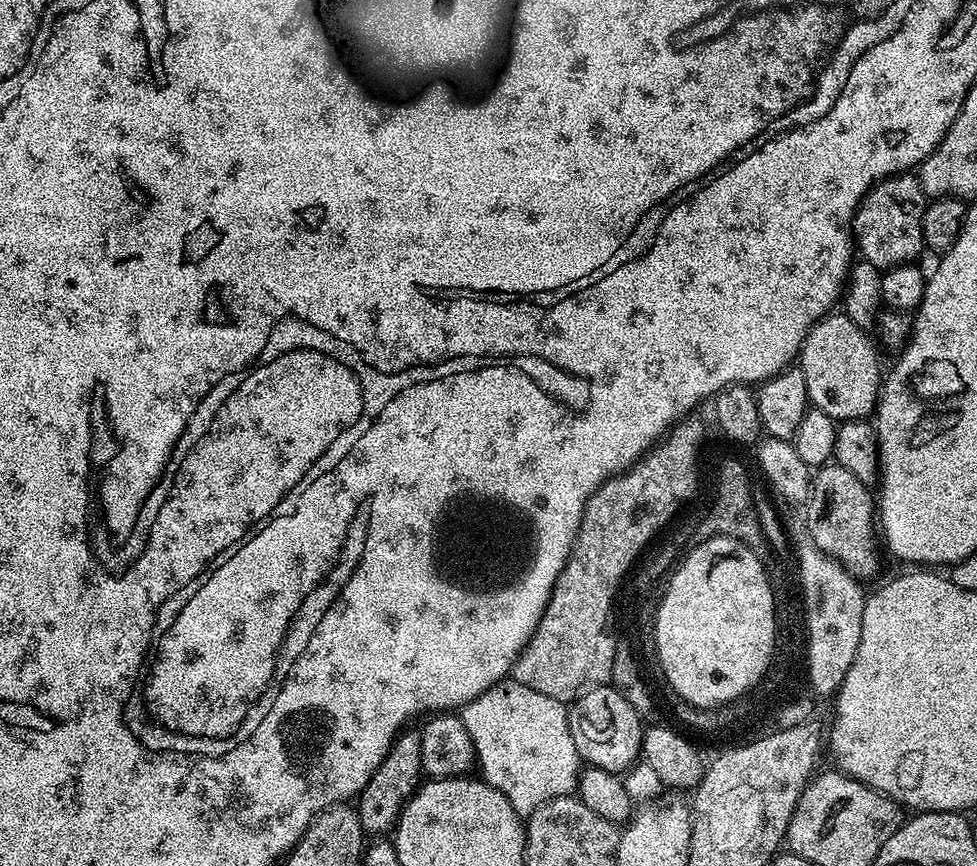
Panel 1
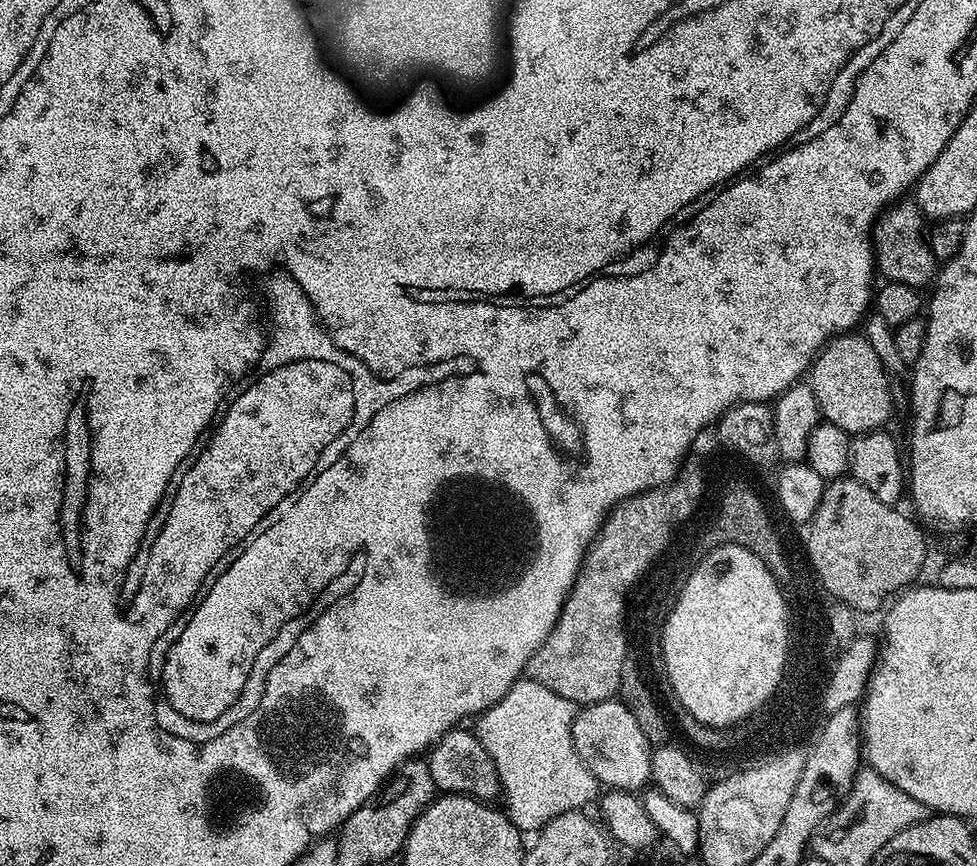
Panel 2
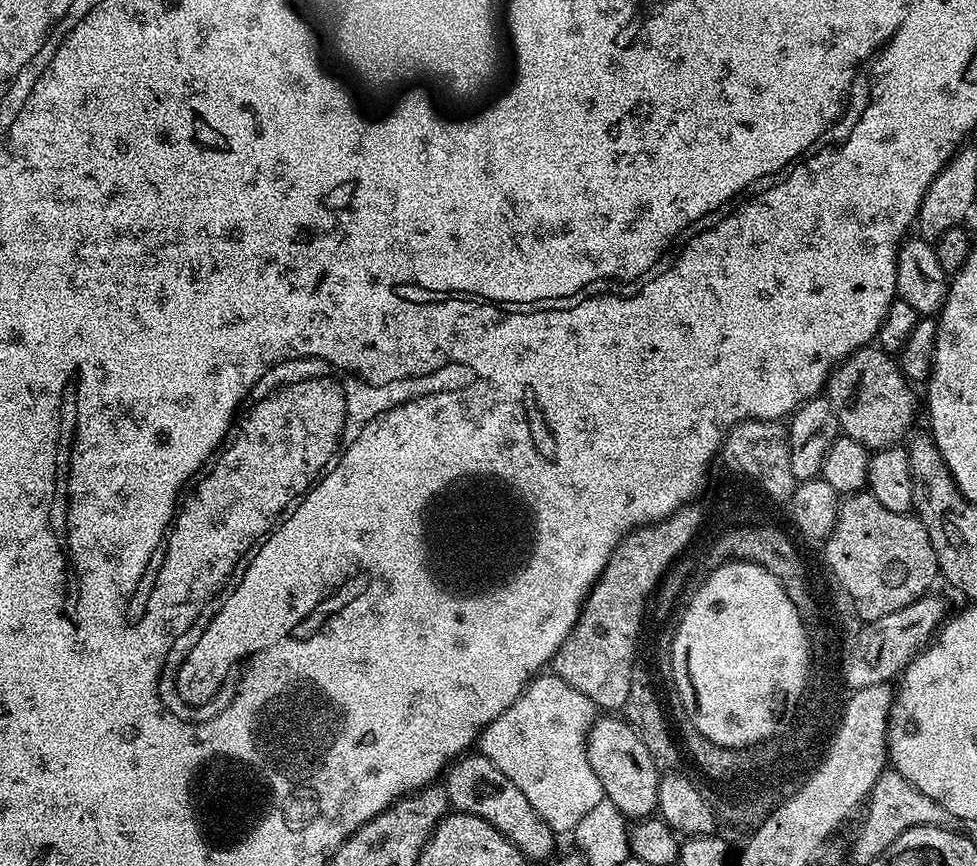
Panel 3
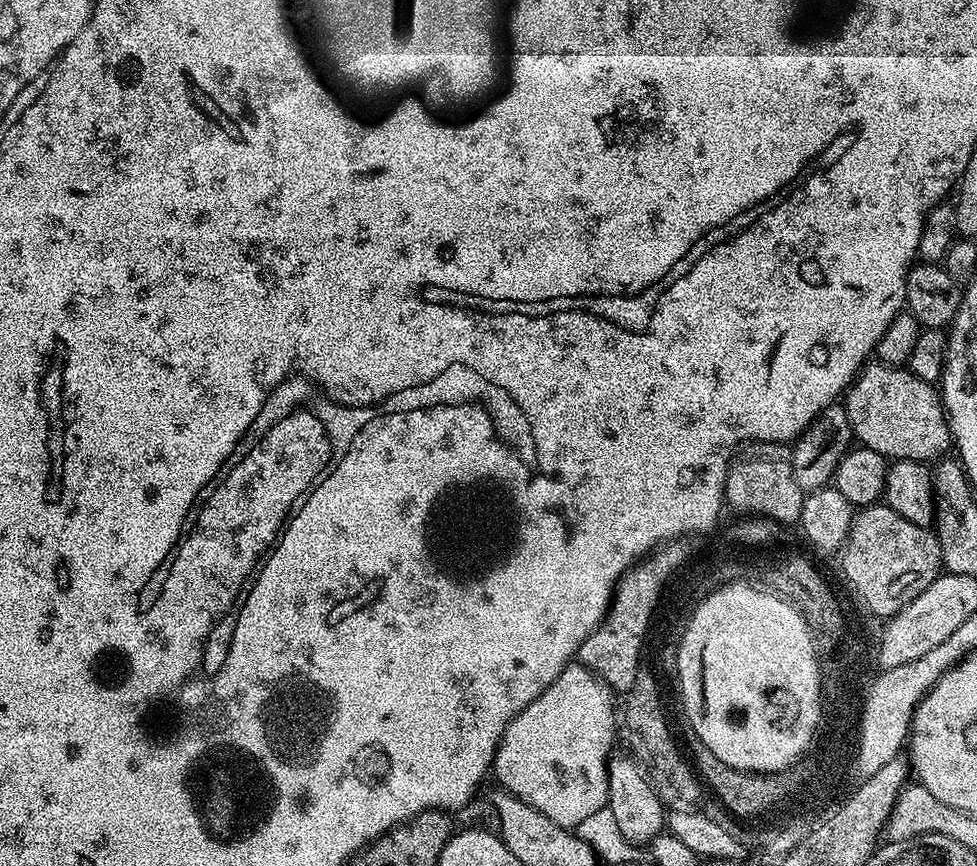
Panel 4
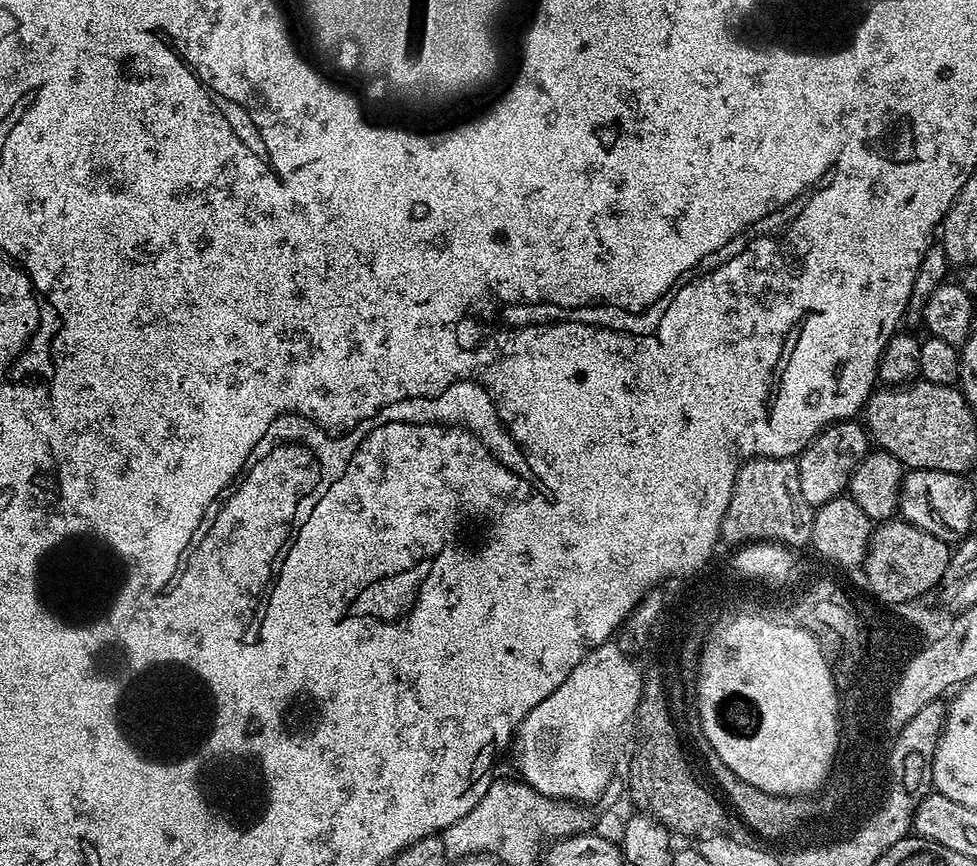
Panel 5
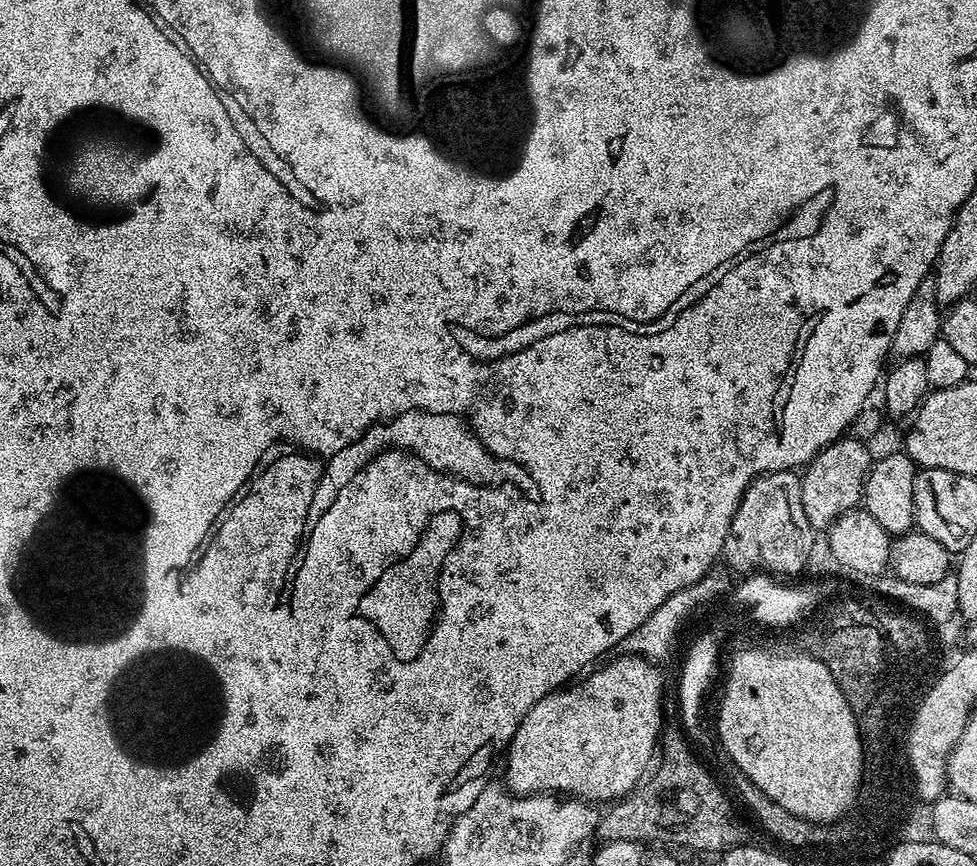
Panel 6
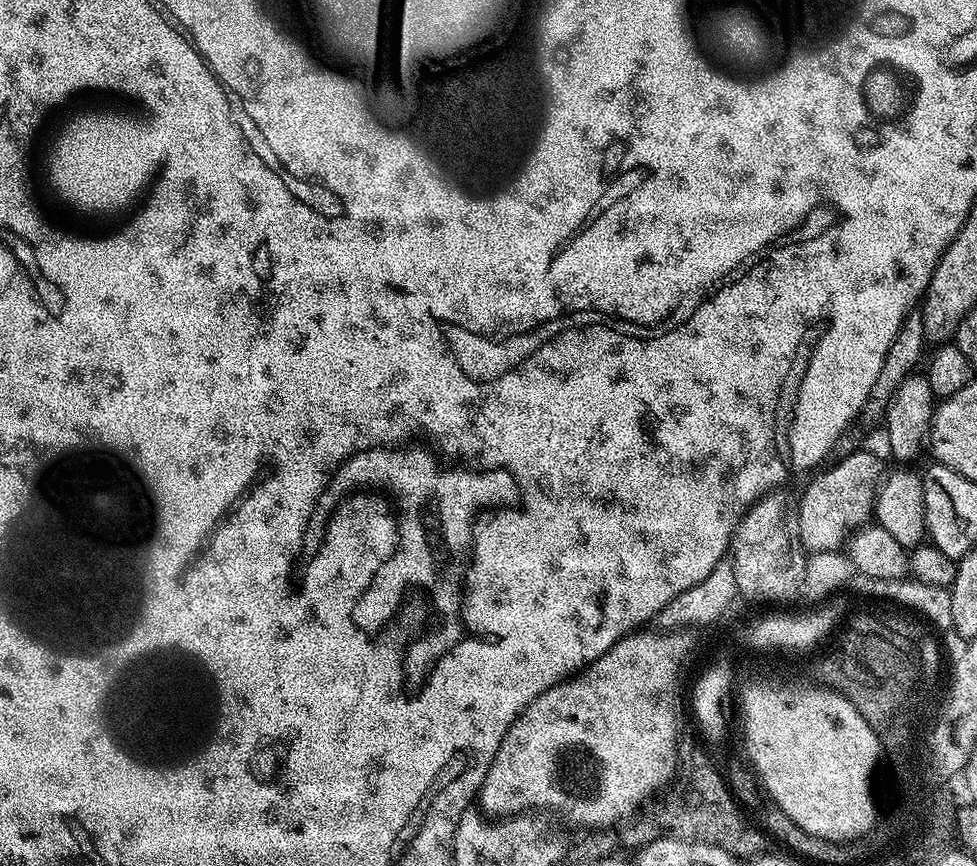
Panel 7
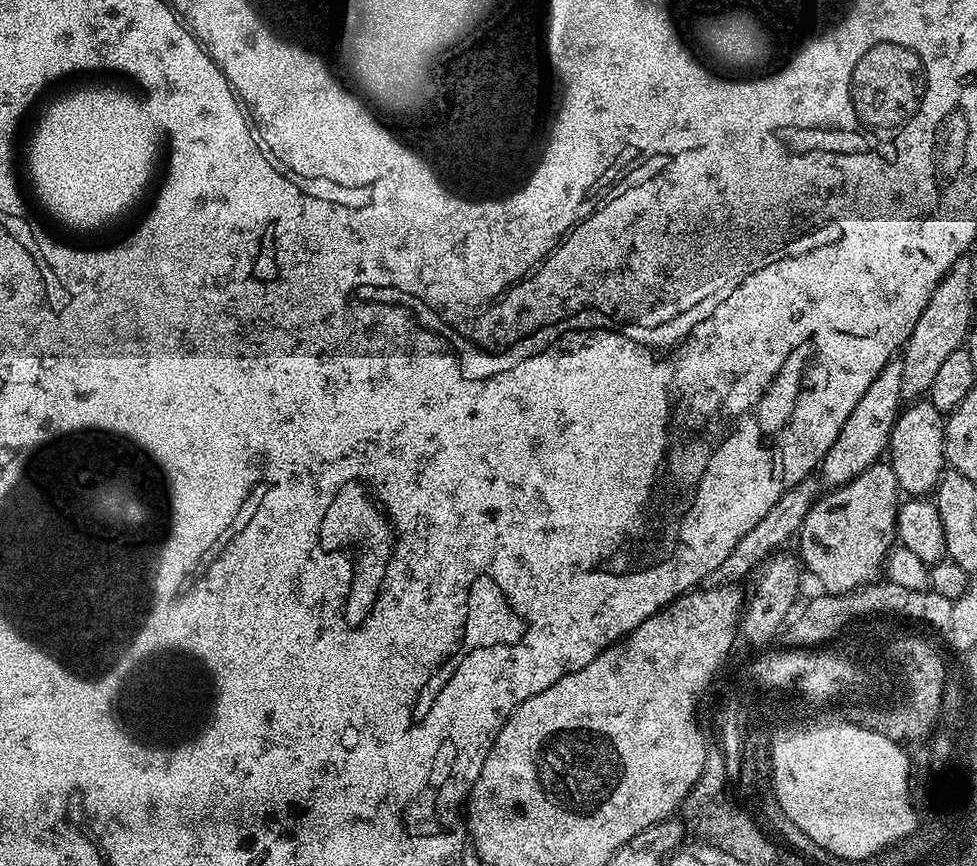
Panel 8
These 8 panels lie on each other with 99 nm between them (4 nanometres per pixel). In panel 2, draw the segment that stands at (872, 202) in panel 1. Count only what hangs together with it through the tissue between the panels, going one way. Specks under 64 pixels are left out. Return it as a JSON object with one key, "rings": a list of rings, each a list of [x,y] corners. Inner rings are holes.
{"rings":[[[901,199],[880,213],[874,229],[874,259],[885,281],[902,282],[917,290],[927,289],[935,281],[938,261],[928,245],[926,218],[920,213],[915,199]]]}

